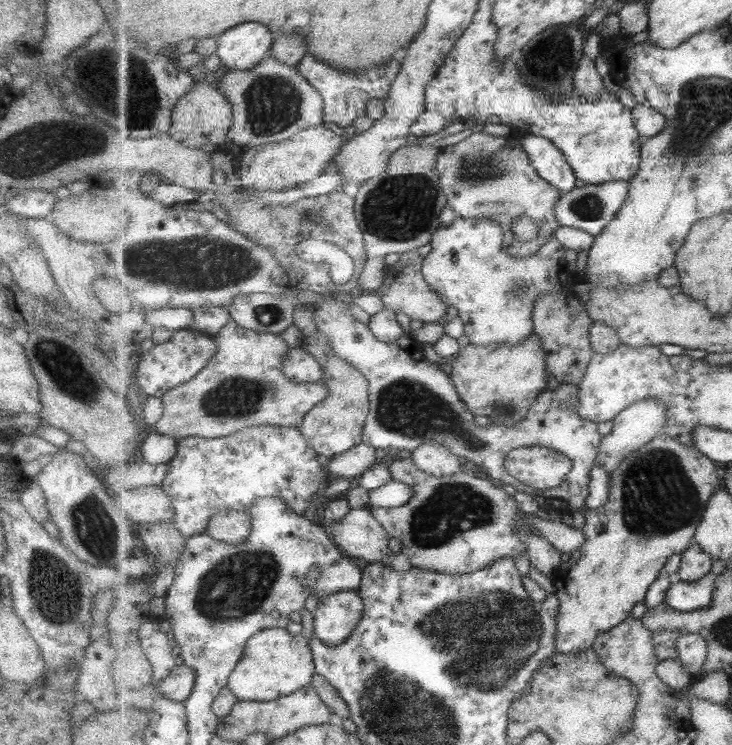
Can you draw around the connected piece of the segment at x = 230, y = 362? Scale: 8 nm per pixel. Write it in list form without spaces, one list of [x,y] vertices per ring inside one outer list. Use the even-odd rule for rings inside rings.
[[[232,319],[215,338],[217,353],[200,374],[162,396],[164,413],[153,427],[157,433],[179,441],[187,436],[223,438],[261,424],[296,426],[329,396],[321,382],[300,384],[286,376],[281,362],[290,348],[280,335],[249,330]]]

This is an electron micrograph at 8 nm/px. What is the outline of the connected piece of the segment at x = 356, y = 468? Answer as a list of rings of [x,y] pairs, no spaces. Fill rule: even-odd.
[[[363,442],[351,450],[331,458],[328,465],[330,477],[352,479],[353,476],[359,476],[359,474],[361,476],[379,462],[379,459],[375,458],[377,456],[375,449],[375,446]]]

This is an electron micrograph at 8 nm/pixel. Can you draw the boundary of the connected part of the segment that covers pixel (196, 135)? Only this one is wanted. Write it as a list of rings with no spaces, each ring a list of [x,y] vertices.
[[[210,77],[206,83],[196,82],[193,90],[182,97],[173,109],[171,128],[168,131],[176,141],[181,141],[186,147],[194,149],[208,149],[212,151],[219,144],[228,140],[230,128],[234,123],[234,112],[229,100],[224,100],[219,89],[213,84]]]

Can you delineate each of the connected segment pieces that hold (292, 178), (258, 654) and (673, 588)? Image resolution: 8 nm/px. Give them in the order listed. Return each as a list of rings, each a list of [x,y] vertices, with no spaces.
[[[321,125],[305,129],[286,141],[261,145],[253,150],[253,154],[247,152],[243,156],[240,185],[246,190],[263,190],[263,192],[295,188],[301,182],[321,176],[330,166],[333,156],[341,152],[341,146],[346,142],[345,135],[337,135]]]
[[[266,628],[247,642],[243,658],[233,670],[228,685],[241,701],[269,702],[307,687],[315,674],[316,661],[305,635],[293,635],[285,628]]]
[[[712,571],[697,582],[677,580],[669,587],[665,602],[679,612],[693,612],[701,610],[711,604],[715,592],[716,578]]]

